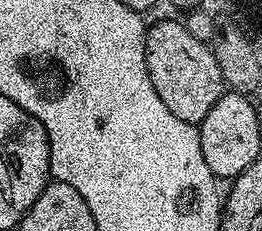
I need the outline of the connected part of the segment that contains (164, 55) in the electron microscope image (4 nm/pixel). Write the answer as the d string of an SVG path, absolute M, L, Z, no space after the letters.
M180 19L161 20L158 24L148 25L145 53L151 86L155 86L155 94L163 98L167 110L171 110L175 118L183 118L183 122L200 125L227 88L210 45L188 32Z

